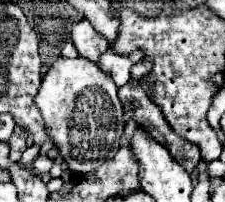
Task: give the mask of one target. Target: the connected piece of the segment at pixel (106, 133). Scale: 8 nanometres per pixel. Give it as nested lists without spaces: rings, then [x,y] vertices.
[[[60,57],[42,79],[34,103],[46,121],[48,137],[72,173],[94,171],[106,159],[112,159],[120,149],[124,119],[122,103],[116,93],[118,89],[114,81],[110,81],[110,77],[96,63],[80,57]]]

